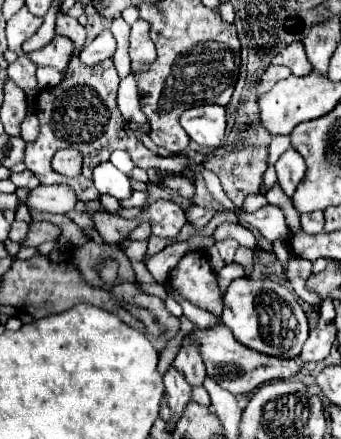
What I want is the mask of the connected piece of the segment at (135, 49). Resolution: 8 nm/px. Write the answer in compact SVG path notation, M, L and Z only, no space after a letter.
M138 18L130 30L130 58L132 58L132 72L146 70L154 58L156 58L156 48L154 42L150 40L150 28L146 20Z

